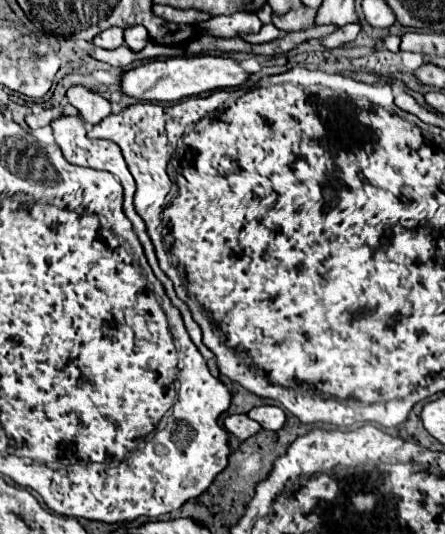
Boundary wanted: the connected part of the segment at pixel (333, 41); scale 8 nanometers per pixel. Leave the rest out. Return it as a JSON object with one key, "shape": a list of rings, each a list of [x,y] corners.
{"shape":[[[358,24],[340,26],[340,28],[334,30],[332,34],[328,34],[328,38],[324,40],[324,46],[336,48],[336,46],[342,46],[342,44],[346,44],[346,42],[352,42],[358,32],[360,32],[360,26],[358,26]]]}

